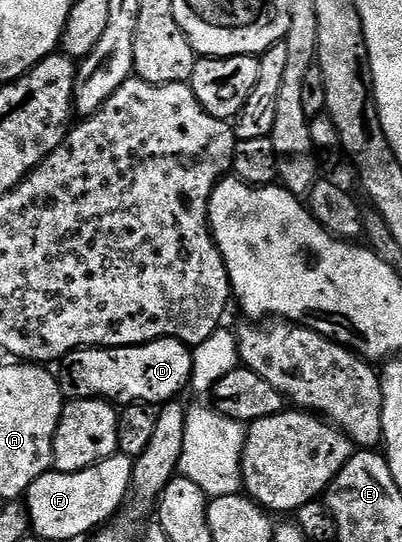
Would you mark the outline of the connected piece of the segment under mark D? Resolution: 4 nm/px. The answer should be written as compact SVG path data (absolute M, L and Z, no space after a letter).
M156 339L134 347L80 347L60 360L59 382L61 393L70 399L103 399L114 405L152 403L164 405L176 400L184 387L190 386L193 377L193 352L177 339Z

